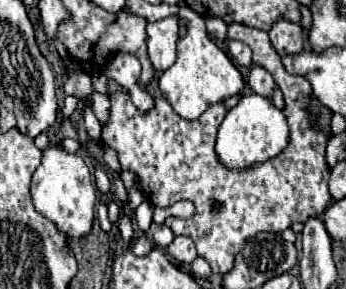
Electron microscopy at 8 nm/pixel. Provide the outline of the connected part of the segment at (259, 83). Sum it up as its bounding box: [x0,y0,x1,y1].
[248,65,284,109]

